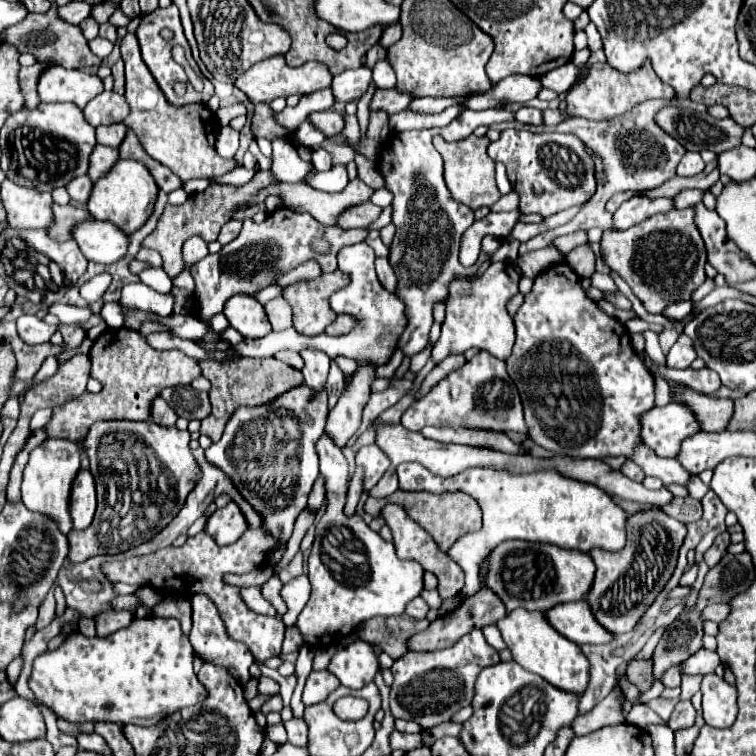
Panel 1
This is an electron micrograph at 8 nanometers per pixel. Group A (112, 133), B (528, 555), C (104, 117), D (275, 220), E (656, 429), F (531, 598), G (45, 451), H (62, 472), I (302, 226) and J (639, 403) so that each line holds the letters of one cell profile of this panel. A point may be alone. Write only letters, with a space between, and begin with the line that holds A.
A
B F
C
D I
E
G H
J

